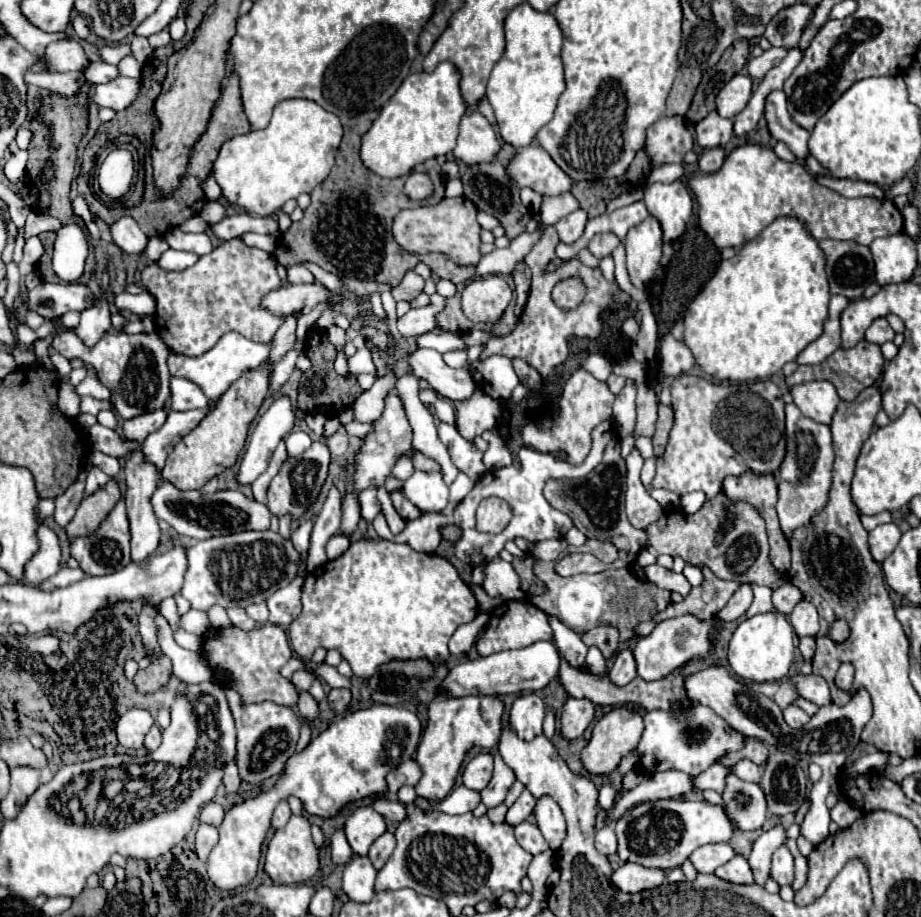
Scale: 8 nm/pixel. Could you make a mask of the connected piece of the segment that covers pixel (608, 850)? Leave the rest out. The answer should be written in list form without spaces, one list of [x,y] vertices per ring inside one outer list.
[[[603,825],[601,829],[597,829],[595,835],[595,847],[599,853],[603,855],[613,855],[617,851],[617,839],[615,839],[615,831],[609,825]]]

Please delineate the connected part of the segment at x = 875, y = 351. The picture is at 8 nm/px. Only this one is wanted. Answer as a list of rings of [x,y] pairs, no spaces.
[[[863,339],[853,349],[837,349],[829,359],[825,359],[819,365],[801,365],[801,367],[797,367],[797,371],[793,375],[785,377],[785,383],[791,389],[793,385],[807,383],[807,381],[829,381],[829,383],[833,383],[833,387],[837,389],[837,395],[843,401],[853,401],[863,389],[871,387],[881,377],[883,363],[885,363],[885,359],[881,355],[879,345],[869,343],[869,341]]]

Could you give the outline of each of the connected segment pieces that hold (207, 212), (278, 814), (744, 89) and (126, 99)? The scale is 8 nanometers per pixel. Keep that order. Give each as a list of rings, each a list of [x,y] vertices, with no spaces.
[[[207,201],[207,203],[203,205],[203,209],[201,209],[199,215],[201,215],[209,225],[213,225],[213,223],[217,223],[217,221],[221,221],[221,219],[225,217],[225,209],[223,209],[221,203]]]
[[[281,801],[281,803],[277,805],[277,809],[275,809],[275,813],[273,813],[271,829],[279,829],[279,827],[283,827],[283,825],[289,821],[289,817],[291,817],[291,809],[289,809],[287,801]]]
[[[735,75],[717,95],[717,113],[721,117],[733,119],[751,97],[751,79],[747,75]]]
[[[119,75],[117,79],[113,79],[105,85],[97,85],[93,99],[99,107],[109,107],[109,109],[115,109],[115,111],[123,111],[137,99],[139,89],[141,89],[139,79]]]

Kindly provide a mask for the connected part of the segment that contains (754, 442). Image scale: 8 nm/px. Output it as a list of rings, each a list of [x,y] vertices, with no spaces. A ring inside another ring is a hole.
[[[681,375],[675,379],[673,387],[673,407],[675,407],[675,427],[669,435],[663,457],[657,459],[657,475],[653,485],[669,489],[677,495],[703,491],[707,499],[717,495],[723,487],[725,475],[741,475],[741,471],[753,469],[759,475],[769,471],[775,473],[785,457],[785,413],[781,391],[773,381],[755,381],[741,385],[715,385],[703,377]]]

